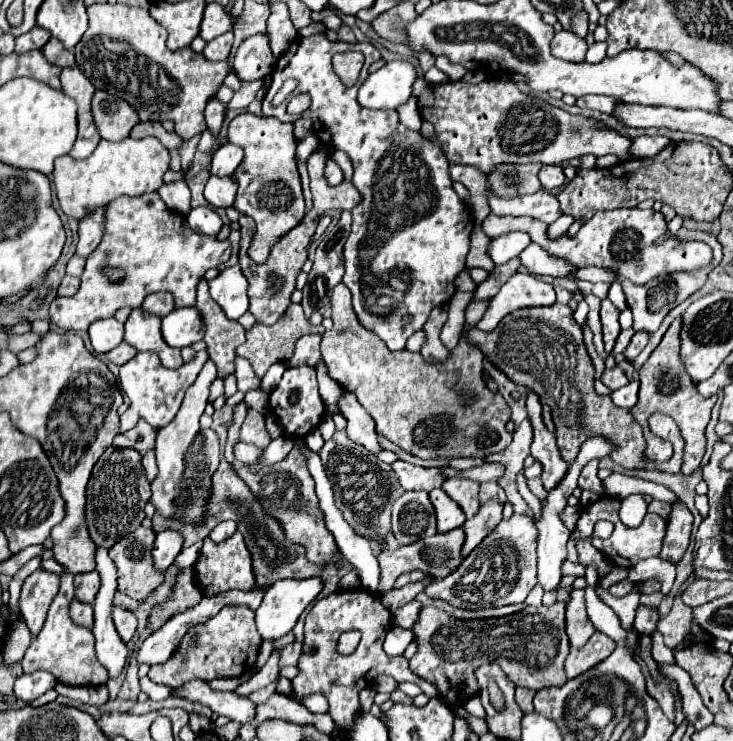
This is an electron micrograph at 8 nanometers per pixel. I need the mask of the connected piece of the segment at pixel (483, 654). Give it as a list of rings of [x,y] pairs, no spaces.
[[[561,601],[549,607],[541,605],[533,609],[533,613],[475,621],[453,619],[437,607],[423,607],[413,623],[413,633],[419,641],[419,649],[409,661],[411,671],[437,685],[441,699],[451,707],[463,705],[479,693],[475,669],[489,661],[499,663],[517,687],[539,691],[551,685],[561,687],[567,681],[563,663],[569,655],[569,641],[565,633],[565,605]]]

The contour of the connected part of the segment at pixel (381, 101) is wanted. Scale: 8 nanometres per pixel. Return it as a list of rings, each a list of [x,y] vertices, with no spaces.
[[[391,61],[371,73],[359,89],[357,101],[369,109],[397,109],[413,95],[417,69],[409,61]]]

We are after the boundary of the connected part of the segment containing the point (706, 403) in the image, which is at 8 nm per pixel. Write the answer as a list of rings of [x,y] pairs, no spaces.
[[[675,319],[671,323],[671,327],[667,329],[667,333],[663,335],[661,343],[657,345],[657,351],[651,353],[649,361],[641,367],[639,371],[639,381],[641,381],[641,387],[639,387],[639,401],[637,405],[631,409],[635,421],[643,427],[643,435],[645,435],[645,441],[647,441],[647,449],[645,449],[645,459],[651,461],[651,463],[663,463],[663,461],[669,461],[673,451],[671,451],[671,445],[667,441],[663,441],[661,437],[657,437],[651,429],[649,429],[649,417],[653,413],[665,413],[669,417],[673,417],[673,421],[677,421],[679,429],[681,429],[681,435],[685,439],[685,455],[683,455],[683,471],[689,475],[693,473],[699,465],[701,465],[701,459],[705,455],[705,427],[711,419],[711,409],[717,401],[717,397],[701,397],[695,389],[695,383],[691,377],[687,377],[683,365],[681,365],[681,359],[679,359],[679,341],[677,341],[677,333],[681,331],[681,319]]]

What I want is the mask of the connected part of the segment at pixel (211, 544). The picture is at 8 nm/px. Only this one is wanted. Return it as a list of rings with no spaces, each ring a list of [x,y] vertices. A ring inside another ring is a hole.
[[[235,533],[235,535],[231,535],[229,539],[225,539],[221,543],[215,543],[215,541],[211,541],[211,537],[205,537],[199,559],[193,565],[193,573],[195,573],[197,589],[205,597],[215,597],[215,595],[225,593],[229,589],[249,591],[249,589],[257,587],[255,571],[253,571],[253,559],[251,559],[251,553],[249,553],[241,533]]]

